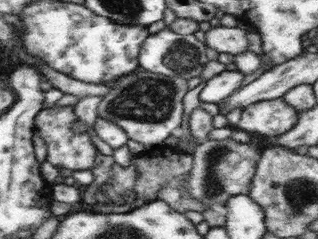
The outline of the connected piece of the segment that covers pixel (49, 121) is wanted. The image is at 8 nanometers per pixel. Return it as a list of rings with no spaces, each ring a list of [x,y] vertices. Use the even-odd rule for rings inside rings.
[[[74,106],[50,107],[42,109],[37,116],[36,132],[46,141],[48,152],[47,162],[55,168],[64,168],[71,171],[91,170],[96,166],[98,148],[92,144],[92,138],[86,132],[75,134],[72,124],[78,120]]]

